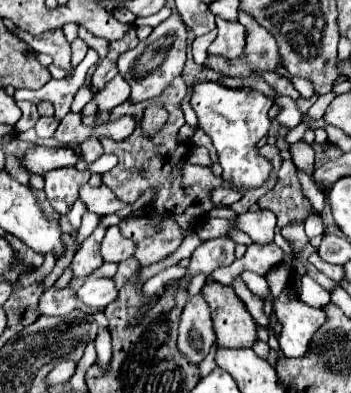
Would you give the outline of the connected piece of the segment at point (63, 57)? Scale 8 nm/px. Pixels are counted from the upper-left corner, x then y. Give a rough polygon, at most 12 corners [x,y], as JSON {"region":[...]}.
{"region":[[46,31],[30,37],[28,45],[52,55],[54,65],[64,69],[68,79],[70,47],[62,35]]}

